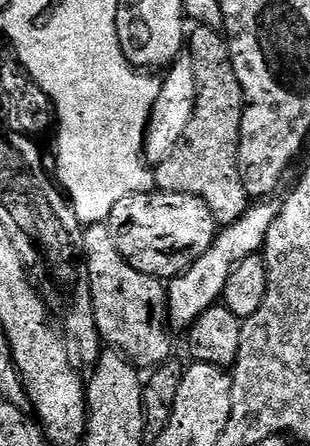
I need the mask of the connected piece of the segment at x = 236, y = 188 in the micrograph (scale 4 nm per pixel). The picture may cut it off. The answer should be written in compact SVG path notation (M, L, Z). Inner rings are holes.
M209 27L191 28L186 39L187 54L192 56L198 73L198 95L190 125L174 145L166 161L155 164L157 188L161 191L196 195L214 213L217 224L227 225L243 217L250 206L250 196L242 185L238 169L238 145L244 112L244 90L234 73L227 38Z

